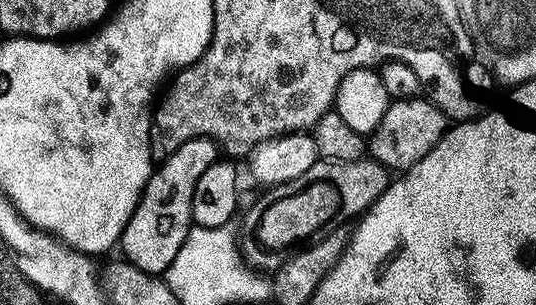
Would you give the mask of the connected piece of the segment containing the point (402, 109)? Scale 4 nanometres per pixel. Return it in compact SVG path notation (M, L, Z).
M416 96L406 101L390 101L383 120L367 142L367 150L376 161L393 172L404 172L414 166L441 139L447 129L443 111L433 105L428 97Z

